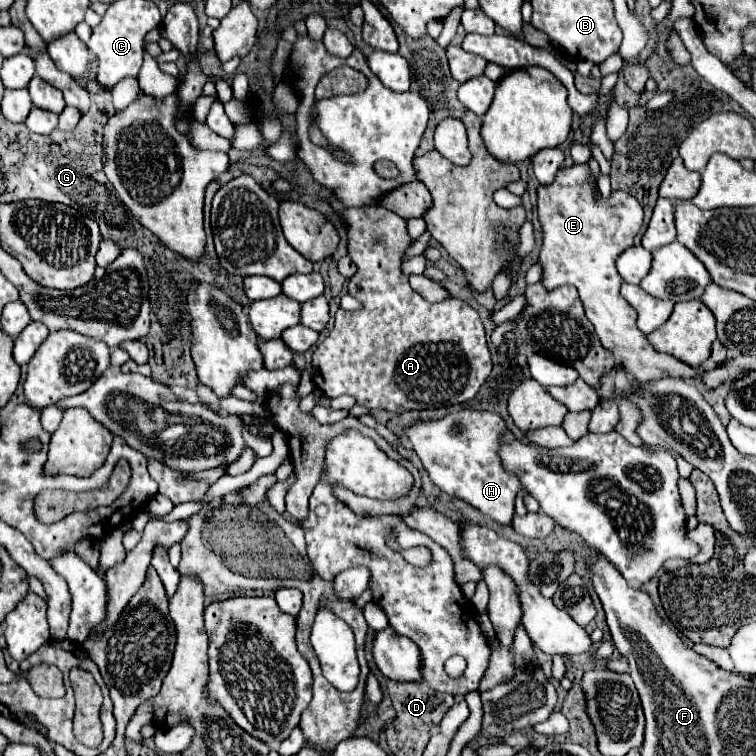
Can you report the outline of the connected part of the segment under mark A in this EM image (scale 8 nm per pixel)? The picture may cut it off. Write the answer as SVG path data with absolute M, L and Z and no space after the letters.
M370 206L370 208L346 208L340 212L342 220L344 220L344 228L346 228L346 236L348 236L348 256L352 258L352 262L358 266L358 272L350 278L348 282L348 292L362 302L362 310L360 312L344 312L344 310L338 310L336 312L336 322L334 322L334 328L330 330L330 334L324 338L322 344L318 344L318 348L314 350L314 386L318 390L322 390L328 398L334 398L334 396L340 396L340 394L348 394L356 400L356 404L368 408L368 410L376 410L376 408L384 408L388 412L406 412L406 410L426 410L426 408L448 408L448 406L456 406L456 404L464 404L468 400L472 400L478 392L478 388L484 384L484 380L490 376L490 370L492 370L492 360L490 360L490 352L488 352L488 342L486 342L486 334L484 334L484 326L478 318L478 314L462 300L456 300L456 298L448 298L440 304L432 304L432 302L426 302L418 292L414 292L408 284L408 276L404 276L400 272L400 262L406 254L406 250L410 248L412 244L412 238L406 230L406 220L396 216L394 212L382 208L382 206Z

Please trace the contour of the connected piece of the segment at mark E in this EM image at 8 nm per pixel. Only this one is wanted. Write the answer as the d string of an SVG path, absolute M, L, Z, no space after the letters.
M574 164L558 170L556 180L550 186L538 188L538 218L544 232L538 256L538 262L544 266L542 284L548 290L558 288L560 284L574 284L578 288L588 320L594 324L602 346L612 352L616 362L614 368L600 378L600 386L594 386L594 390L600 400L616 400L620 414L616 432L630 444L642 446L642 440L636 434L636 428L642 422L642 410L638 410L638 404L626 394L616 394L614 376L618 368L628 372L638 384L666 378L666 374L674 374L682 380L696 380L700 376L696 368L690 368L674 356L656 352L654 346L650 346L646 334L642 334L636 326L634 308L620 294L622 278L616 270L616 258L632 246L638 230L642 228L642 204L620 190L614 190L608 198L604 198L598 194L598 186L594 184L588 164Z

